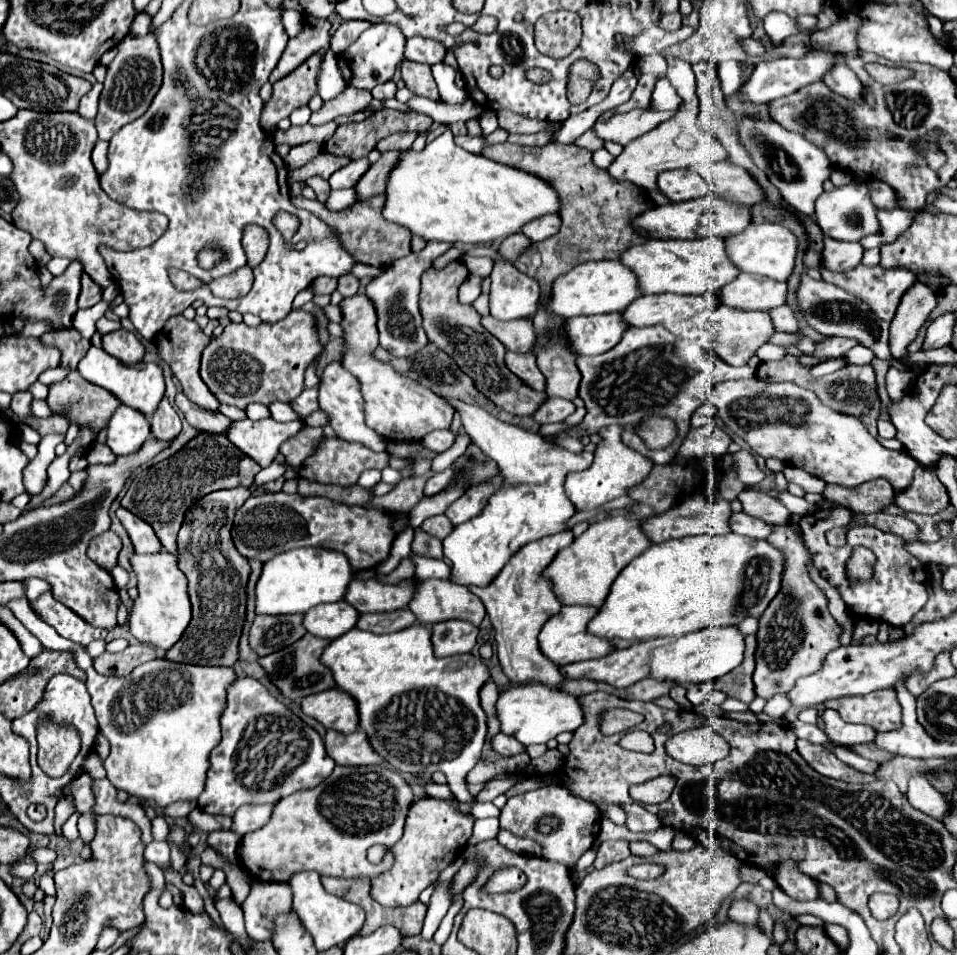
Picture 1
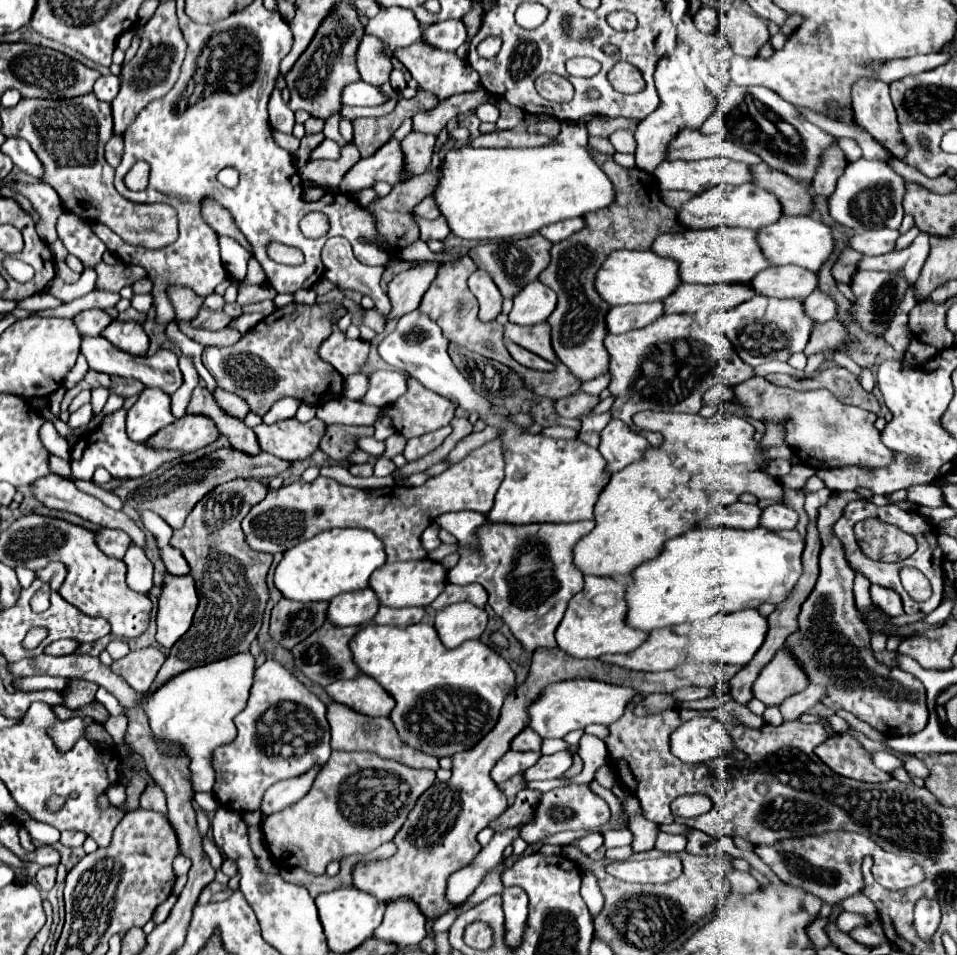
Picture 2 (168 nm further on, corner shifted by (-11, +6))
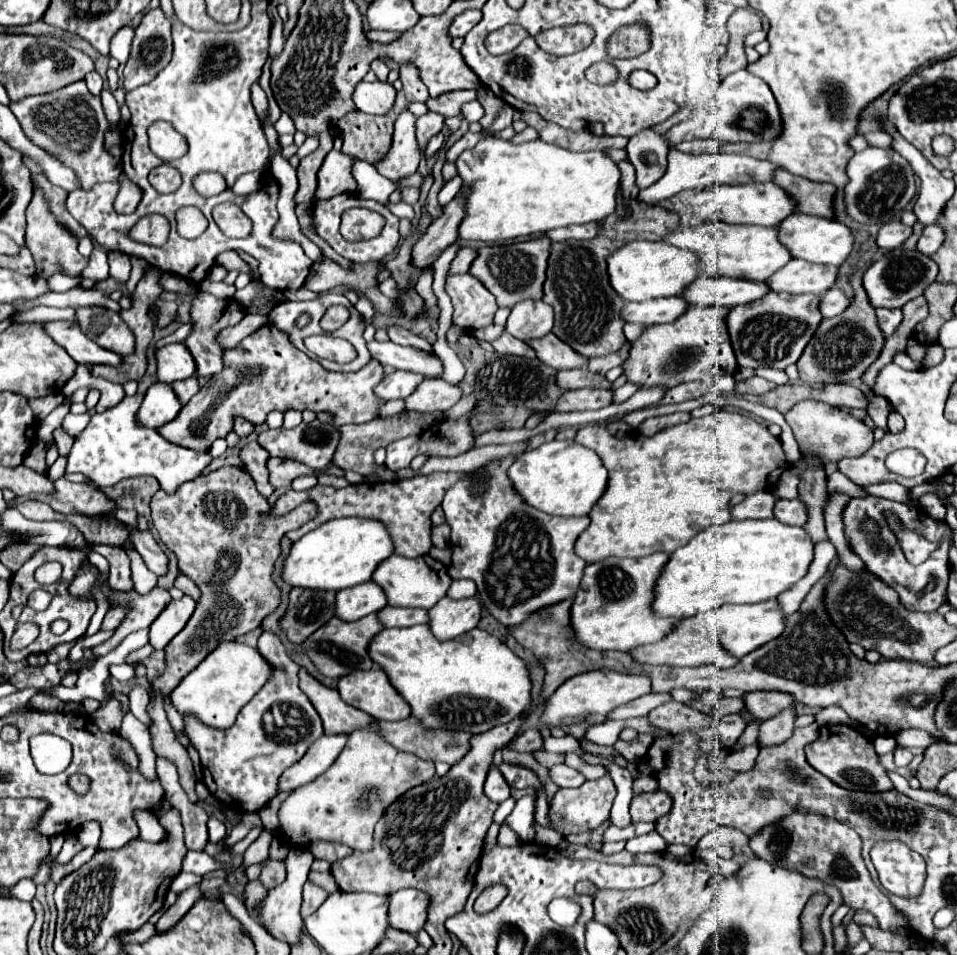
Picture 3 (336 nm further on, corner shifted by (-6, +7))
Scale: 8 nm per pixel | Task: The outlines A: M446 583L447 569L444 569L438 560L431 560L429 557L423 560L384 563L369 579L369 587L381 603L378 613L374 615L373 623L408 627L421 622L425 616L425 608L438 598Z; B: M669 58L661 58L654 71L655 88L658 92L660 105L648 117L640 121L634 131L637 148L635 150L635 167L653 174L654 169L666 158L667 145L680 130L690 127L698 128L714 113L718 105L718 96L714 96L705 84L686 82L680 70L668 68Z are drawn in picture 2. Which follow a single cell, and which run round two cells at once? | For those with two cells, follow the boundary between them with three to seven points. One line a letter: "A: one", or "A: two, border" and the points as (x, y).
A: two, border (381, 605), (403, 607), (425, 607)
B: one

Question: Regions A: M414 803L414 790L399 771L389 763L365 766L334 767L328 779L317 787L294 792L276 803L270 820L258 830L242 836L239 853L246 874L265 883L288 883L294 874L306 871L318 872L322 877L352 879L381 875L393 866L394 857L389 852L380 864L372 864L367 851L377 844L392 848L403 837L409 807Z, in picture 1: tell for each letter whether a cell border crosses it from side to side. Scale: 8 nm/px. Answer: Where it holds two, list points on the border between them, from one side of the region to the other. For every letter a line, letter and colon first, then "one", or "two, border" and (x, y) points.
A: one

